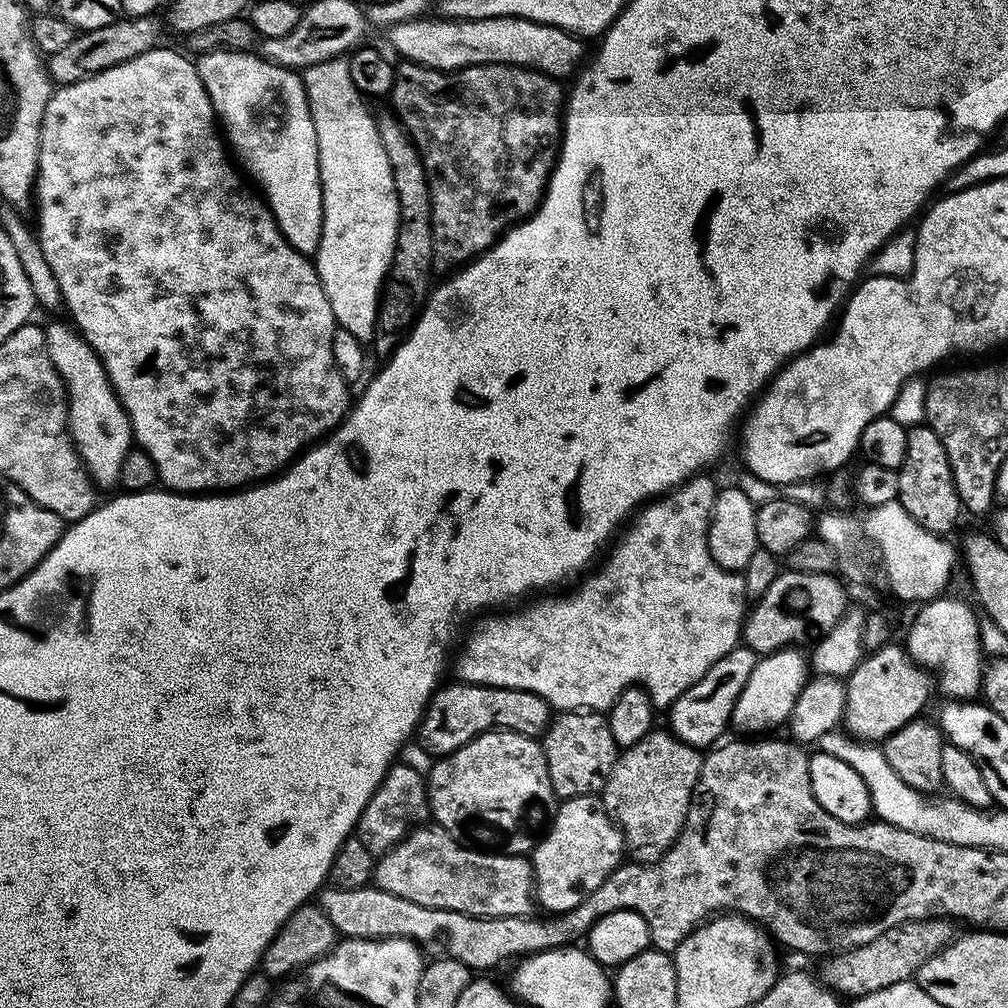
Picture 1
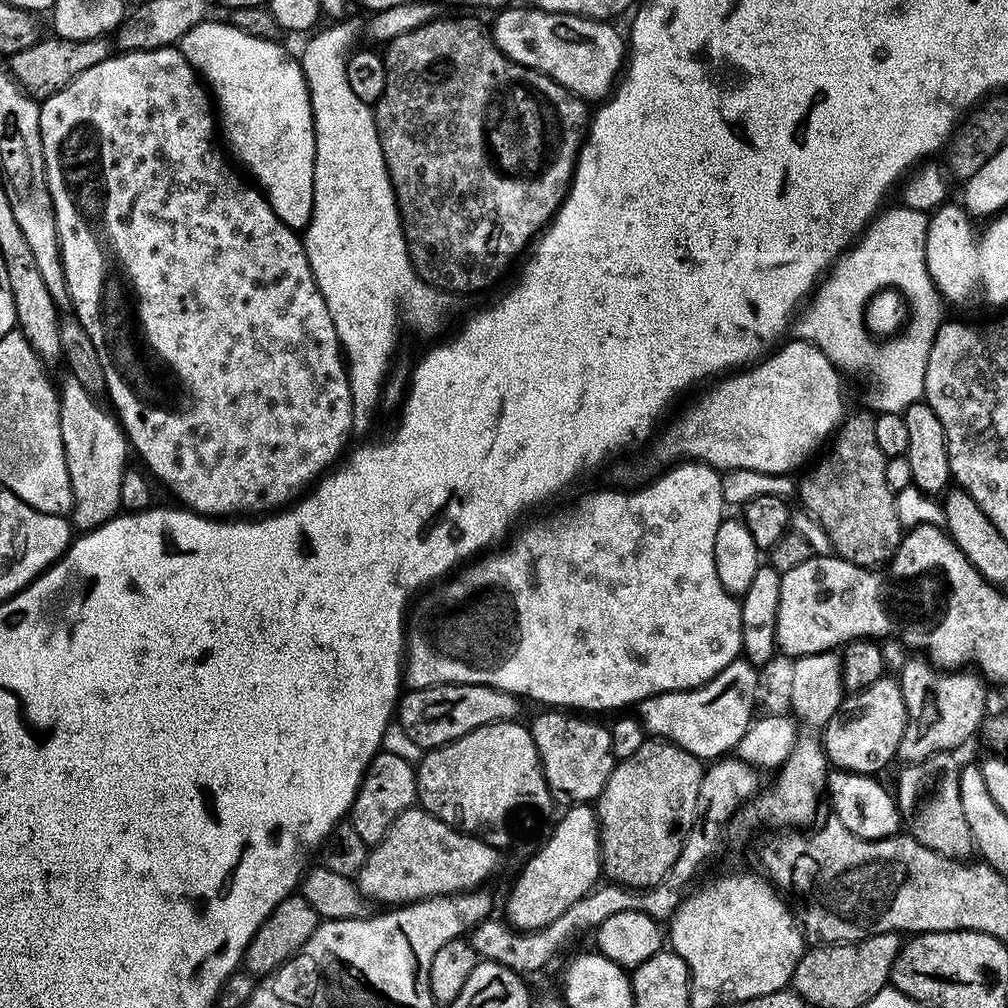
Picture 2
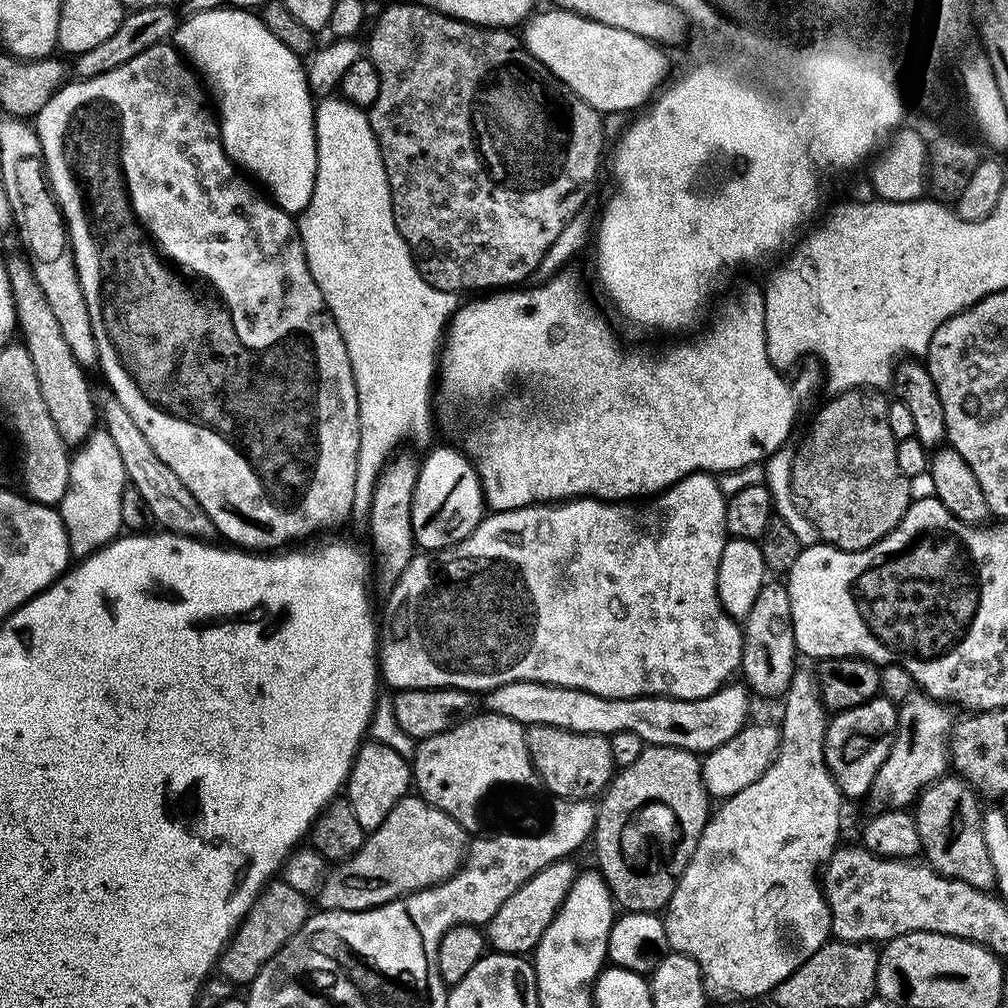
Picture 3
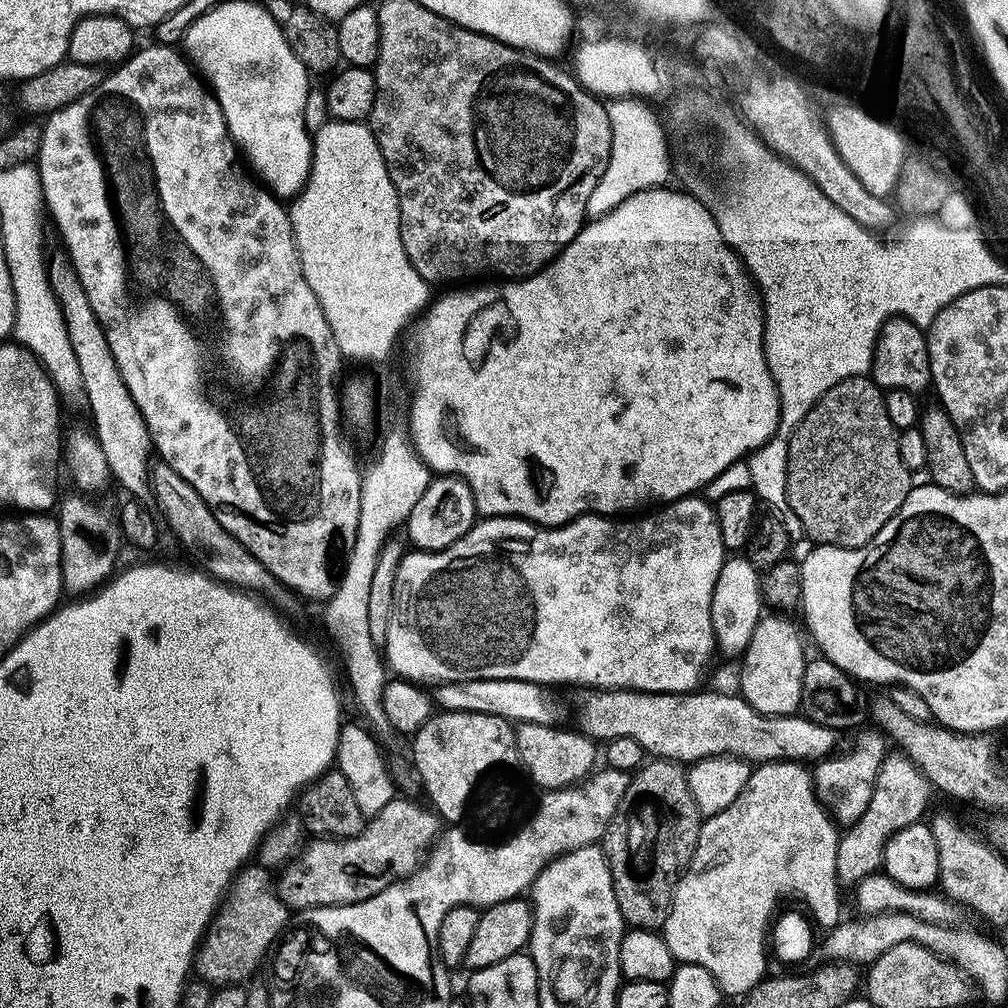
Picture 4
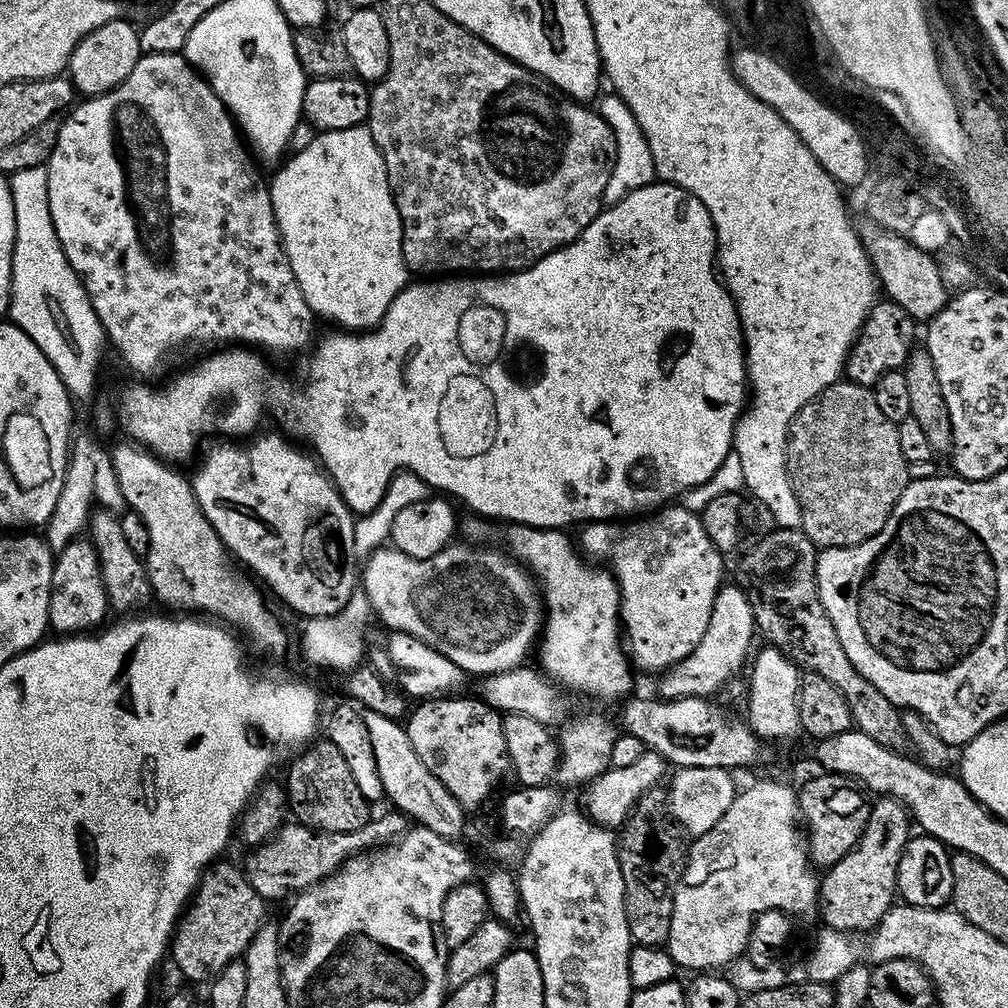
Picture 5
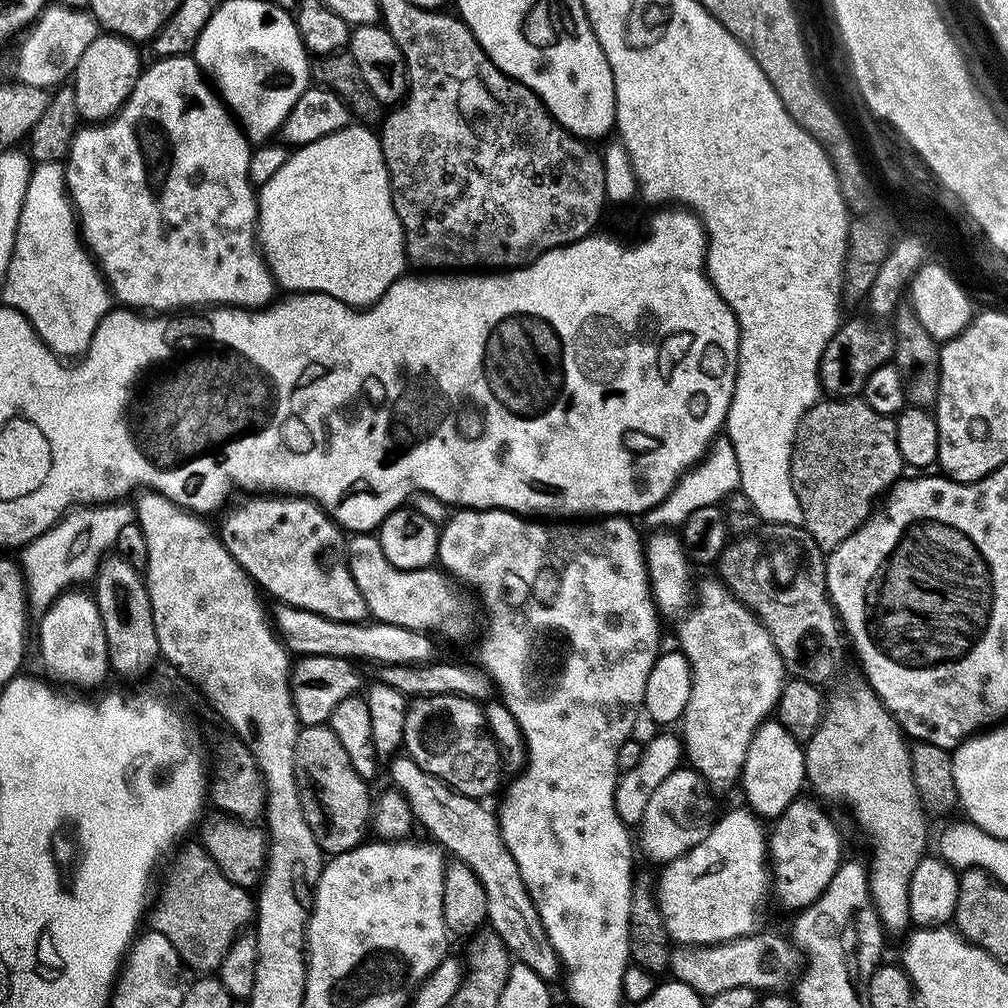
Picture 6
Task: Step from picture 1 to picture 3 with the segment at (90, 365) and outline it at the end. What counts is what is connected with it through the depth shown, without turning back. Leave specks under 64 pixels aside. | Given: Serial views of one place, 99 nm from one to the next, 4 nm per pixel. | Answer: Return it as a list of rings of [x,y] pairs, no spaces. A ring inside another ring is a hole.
[[[93,430],[84,437],[84,443],[71,453],[70,482],[66,494],[61,498],[58,511],[66,526],[68,551],[73,557],[83,558],[104,548],[121,535],[122,490],[128,484],[126,466],[114,447],[114,438],[103,430]]]

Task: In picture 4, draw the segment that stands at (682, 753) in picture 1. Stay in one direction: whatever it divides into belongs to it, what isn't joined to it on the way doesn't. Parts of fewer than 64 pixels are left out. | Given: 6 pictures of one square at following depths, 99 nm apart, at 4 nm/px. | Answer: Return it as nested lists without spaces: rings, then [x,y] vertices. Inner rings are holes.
[[[652,758],[636,769],[628,781],[626,794],[622,794],[622,802],[618,802],[618,810],[614,810],[614,818],[610,818],[606,826],[602,841],[610,878],[614,882],[614,894],[618,898],[618,910],[622,910],[628,928],[663,929],[670,914],[676,883],[692,861],[701,823],[702,813],[692,797],[685,765],[675,760]]]

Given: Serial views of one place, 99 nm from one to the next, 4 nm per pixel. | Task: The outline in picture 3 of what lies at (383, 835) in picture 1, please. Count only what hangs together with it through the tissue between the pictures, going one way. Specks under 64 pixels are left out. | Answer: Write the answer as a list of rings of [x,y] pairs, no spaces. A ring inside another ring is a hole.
[[[368,738],[361,743],[352,760],[352,769],[348,771],[346,799],[354,810],[354,818],[358,818],[365,833],[370,833],[382,826],[386,814],[403,796],[409,795],[413,784],[409,757],[390,750],[390,746],[382,746],[382,742]]]

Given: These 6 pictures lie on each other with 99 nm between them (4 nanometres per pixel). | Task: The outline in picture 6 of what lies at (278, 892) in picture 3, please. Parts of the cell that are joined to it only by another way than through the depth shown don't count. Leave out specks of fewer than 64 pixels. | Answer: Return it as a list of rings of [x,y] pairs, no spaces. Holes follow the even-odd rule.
[[[187,844],[171,857],[172,865],[160,884],[160,893],[157,896],[155,893],[150,908],[150,928],[174,946],[185,969],[193,968],[196,974],[212,974],[219,969],[236,937],[247,929],[244,927],[253,923],[254,896],[218,870],[218,862],[210,858],[203,844]]]

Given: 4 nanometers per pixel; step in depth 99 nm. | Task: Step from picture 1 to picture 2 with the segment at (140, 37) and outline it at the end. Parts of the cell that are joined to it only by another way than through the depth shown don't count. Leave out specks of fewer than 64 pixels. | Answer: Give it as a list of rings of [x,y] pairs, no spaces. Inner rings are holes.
[[[55,34],[41,38],[34,46],[26,46],[26,50],[18,50],[7,57],[6,63],[12,71],[12,76],[19,82],[21,88],[37,102],[43,102],[58,90],[68,88],[78,74],[90,70],[90,66],[98,66],[98,62],[106,62],[113,55],[114,44],[108,36],[86,38],[85,40],[67,40]]]

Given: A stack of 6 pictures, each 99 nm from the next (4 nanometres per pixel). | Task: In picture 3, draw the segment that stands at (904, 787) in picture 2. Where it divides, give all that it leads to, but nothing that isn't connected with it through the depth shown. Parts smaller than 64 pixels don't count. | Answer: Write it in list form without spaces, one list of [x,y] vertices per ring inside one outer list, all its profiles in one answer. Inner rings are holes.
[[[945,774],[916,797],[914,815],[923,859],[938,874],[961,880],[975,888],[992,890],[996,887],[994,862],[986,850],[982,834],[982,808],[976,805],[977,793],[956,774]]]

